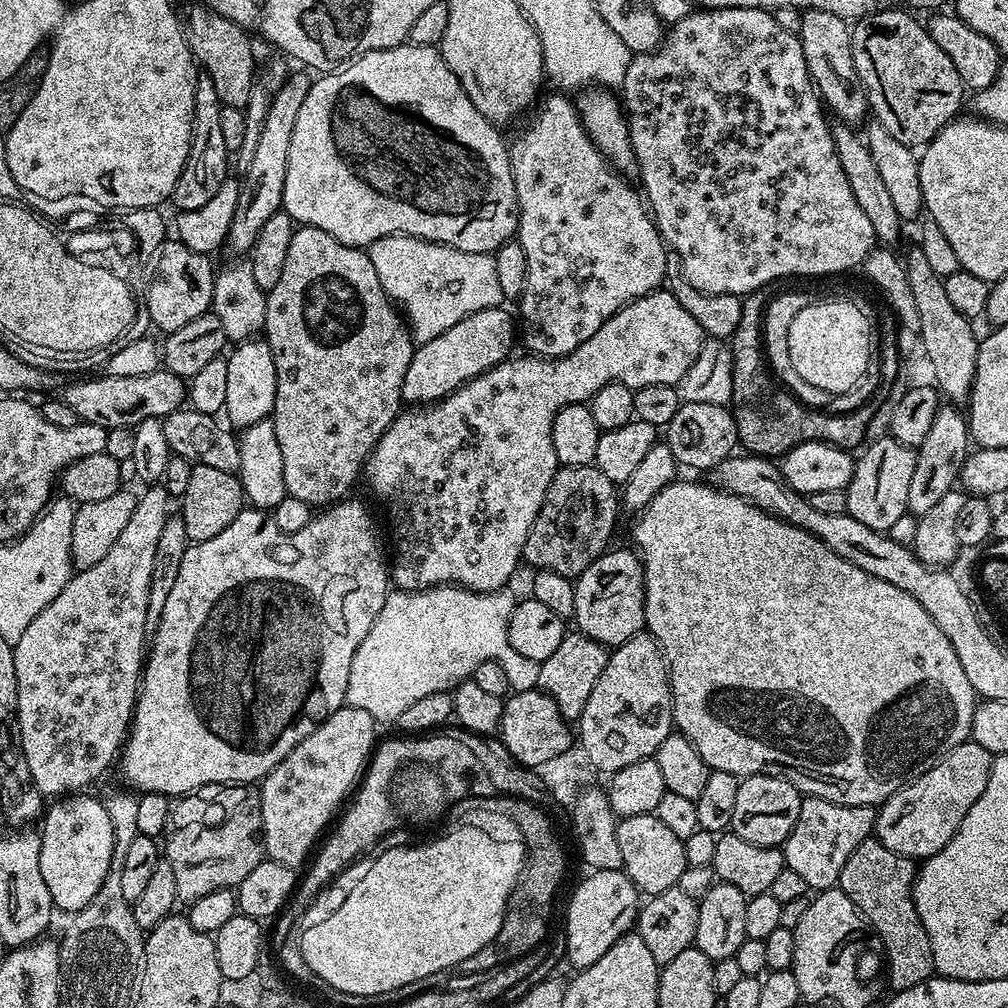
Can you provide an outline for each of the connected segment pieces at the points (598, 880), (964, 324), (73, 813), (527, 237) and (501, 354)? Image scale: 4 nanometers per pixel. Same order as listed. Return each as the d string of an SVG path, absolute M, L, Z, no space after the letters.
M598 868L587 874L589 876L573 890L568 900L568 925L564 928L568 960L576 970L594 966L594 962L614 946L614 942L633 931L642 903L636 883L623 870Z
M912 246L908 257L902 263L906 270L906 278L910 278L910 290L914 294L914 306L918 306L920 315L923 345L934 362L936 373L935 387L945 401L957 406L963 405L972 395L972 383L976 381L976 363L978 362L978 335L973 321L967 320L946 298L946 286L942 277L934 274L934 269L922 254L919 246Z
M68 794L47 805L42 817L40 832L40 865L42 879L46 882L46 890L50 890L50 898L57 909L67 914L81 912L98 894L108 871L112 869L112 851L114 850L114 822L110 822L110 814L106 810L104 800L95 800L88 794Z
M546 96L539 101L538 109L540 108L540 113L529 122L528 129L521 134L516 148L514 144L514 151L511 153L511 157L514 186L516 187L516 201L520 207L518 243L526 254L526 286L519 298L518 307L520 307L521 318L528 323L528 328L532 331L532 341L529 342L527 351L537 356L555 358L570 354L575 348L582 346L582 342L586 342L586 338L590 338L590 334L598 334L600 327L618 309L625 308L632 301L657 291L665 283L666 258L670 255L670 252L664 243L664 237L656 229L656 222L652 219L649 209L642 203L641 193L637 189L636 193L624 181L627 179L623 175L617 174L612 165L604 159L603 154L593 146L592 140L582 126L580 113L577 112L575 103L571 99L567 100L564 96Z
M504 306L483 308L462 318L462 322L454 322L454 326L446 330L446 334L430 338L430 342L420 344L413 351L410 370L406 370L406 378L402 382L404 400L435 402L444 399L456 388L461 388L466 381L481 376L486 370L509 359L515 336L512 316Z

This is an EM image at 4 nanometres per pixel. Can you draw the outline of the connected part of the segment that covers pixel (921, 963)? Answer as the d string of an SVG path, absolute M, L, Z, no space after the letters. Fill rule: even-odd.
M869 838L862 842L862 846L858 846L858 850L854 850L854 854L850 854L846 866L842 866L838 885L846 898L854 902L867 927L880 935L884 943L884 960L888 963L888 984L893 993L918 986L934 976L930 938L918 918L916 903L912 900L912 885L916 883L917 871L913 857L898 854L882 846L879 840Z

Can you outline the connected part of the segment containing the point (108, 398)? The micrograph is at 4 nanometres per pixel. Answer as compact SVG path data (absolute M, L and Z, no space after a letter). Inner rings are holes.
M163 370L138 374L138 378L118 378L101 374L97 380L80 380L77 384L67 384L62 388L62 399L66 406L74 406L74 414L78 414L83 423L107 429L135 429L143 420L163 421L165 416L177 412L186 404L185 377Z

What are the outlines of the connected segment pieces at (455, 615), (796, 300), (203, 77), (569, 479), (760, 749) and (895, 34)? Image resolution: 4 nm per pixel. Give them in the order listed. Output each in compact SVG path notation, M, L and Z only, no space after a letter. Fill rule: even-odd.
M437 586L418 592L405 592L403 590L389 591L382 610L374 618L374 626L370 626L366 638L362 638L362 646L358 646L358 650L354 654L354 662L350 662L350 682L346 686L346 694L344 695L347 707L366 710L366 714L370 714L377 722L384 722L384 720L394 722L398 718L398 714L402 714L402 710L407 710L409 706L414 702L419 702L421 698L427 698L429 694L447 692L455 689L457 684L463 684L465 680L471 677L472 671L479 664L487 660L496 660L498 666L502 666L502 670L506 670L508 687L512 692L525 692L526 690L537 687L540 661L522 658L522 654L518 654L518 650L514 650L514 646L510 646L508 623L512 617L512 610L516 607L517 603L517 597L512 597L508 593L508 590L501 590L499 592L470 592L468 589L459 586Z
M796 290L795 292L777 291L772 299L768 301L768 306L764 309L762 321L766 363L774 373L775 379L783 387L787 388L800 403L807 404L809 408L818 408L829 412L852 412L854 409L863 406L869 399L867 383L861 382L856 384L851 390L843 394L833 394L826 390L818 390L818 386L810 386L810 382L806 382L802 378L802 374L798 374L798 370L794 370L794 362L790 362L788 331L792 323L794 323L794 318L798 318L798 310L806 310L804 297L807 294L808 292L804 290Z
M206 74L197 75L196 89L194 90L194 118L192 119L192 145L190 154L186 158L186 166L178 178L170 197L170 204L176 210L198 210L214 198L218 186L222 186L224 180L229 179L228 164L230 168L230 153L226 150L226 142L222 139L221 115L224 105L221 104L217 92L214 90L214 82Z
M592 464L557 467L554 478L546 490L546 498L542 498L542 510L538 510L530 526L522 557L523 563L533 564L533 569L536 570L553 571L554 574L569 578L581 576L609 547L608 539L616 528L616 515L619 512L622 512L622 500L618 495L617 485L612 484L610 478L602 474L602 470L598 470Z
M677 479L675 482L667 484L644 507L643 512L635 517L636 525L632 528L633 542L631 541L631 543L640 559L644 561L644 628L659 642L660 651L663 652L664 659L668 662L668 681L672 684L672 722L675 731L691 742L694 750L698 750L702 762L706 762L711 771L734 774L741 778L746 776L780 776L786 782L793 784L804 796L826 798L830 802L846 806L866 806L867 804L879 806L890 799L901 786L921 776L926 769L937 764L947 752L954 750L971 737L972 719L978 697L970 686L970 678L966 678L966 670L962 670L962 664L958 662L958 654L954 654L954 646L950 646L950 638L946 638L946 634L942 634L942 630L936 625L934 618L930 618L930 614L926 614L926 610L917 600L910 594L906 594L906 590L898 590L898 586L894 586L890 582L882 582L882 578L866 574L866 570L858 570L858 566L850 566L850 562L846 562L846 558L838 558L838 554L834 554L834 550L830 550L830 546L826 546L826 542L819 540L812 532L802 530L790 522L781 520L778 516L771 516L769 512L763 512L761 508L754 506L749 500L723 491L711 483L700 483L696 480Z
M877 10L865 16L852 28L854 66L858 70L858 78L862 78L864 89L868 92L871 115L879 124L886 126L886 130L890 130L890 134L894 134L898 142L909 146L924 146L938 135L940 129L957 119L959 112L956 111L966 95L964 79L958 74L958 70L954 70L954 62L946 58L945 52L938 47L938 42L934 42L927 27L912 17L915 15L904 10L884 11Z

